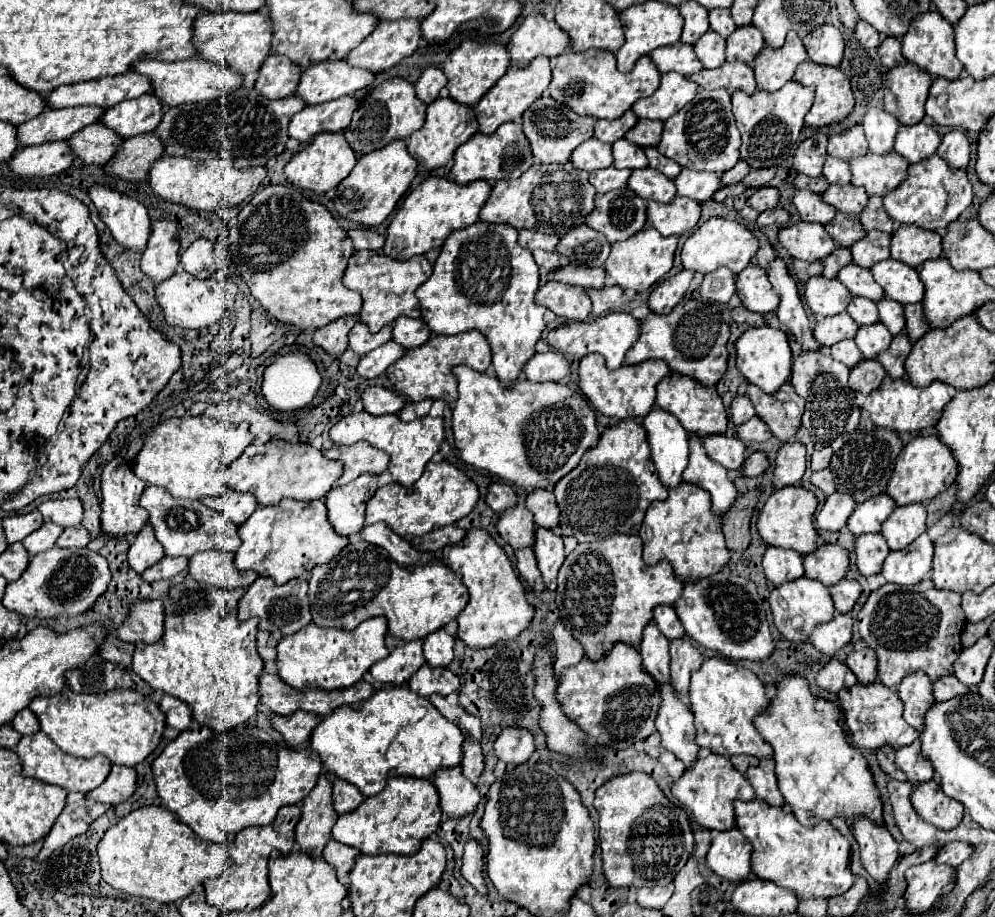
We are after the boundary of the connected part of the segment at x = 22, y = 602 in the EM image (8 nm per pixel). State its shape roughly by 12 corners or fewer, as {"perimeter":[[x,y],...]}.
{"perimeter":[[88,548],[36,554],[6,586],[20,616],[88,610],[110,582]]}

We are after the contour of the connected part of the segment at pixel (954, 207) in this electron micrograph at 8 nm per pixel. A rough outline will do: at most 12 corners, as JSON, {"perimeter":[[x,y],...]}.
{"perimeter":[[938,154],[884,196],[900,224],[938,230],[972,204],[966,170]]}

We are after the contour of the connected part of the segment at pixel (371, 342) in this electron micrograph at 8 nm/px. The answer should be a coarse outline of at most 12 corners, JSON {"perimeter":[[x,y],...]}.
{"perimeter":[[356,322],[350,330],[350,348],[364,356],[392,338],[392,326],[372,334]]}

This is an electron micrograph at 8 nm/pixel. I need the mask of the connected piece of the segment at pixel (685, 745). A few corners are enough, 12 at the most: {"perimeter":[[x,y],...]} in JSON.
{"perimeter":[[670,682],[660,684],[656,730],[686,766],[698,758],[694,718]]}

